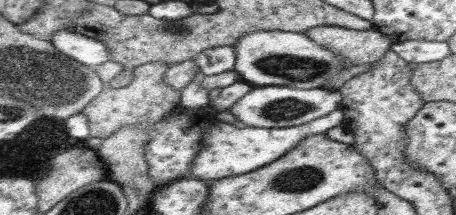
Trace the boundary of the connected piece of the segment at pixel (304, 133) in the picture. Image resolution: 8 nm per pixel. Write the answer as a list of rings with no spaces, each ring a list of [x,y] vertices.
[[[341,107],[317,120],[287,128],[257,128],[214,121],[213,124],[203,129],[202,149],[194,158],[192,176],[208,183],[210,180],[220,180],[223,177],[241,176],[242,173],[252,172],[278,160],[289,149],[296,147],[300,141],[314,134],[324,134],[327,129],[340,125],[342,121]]]

